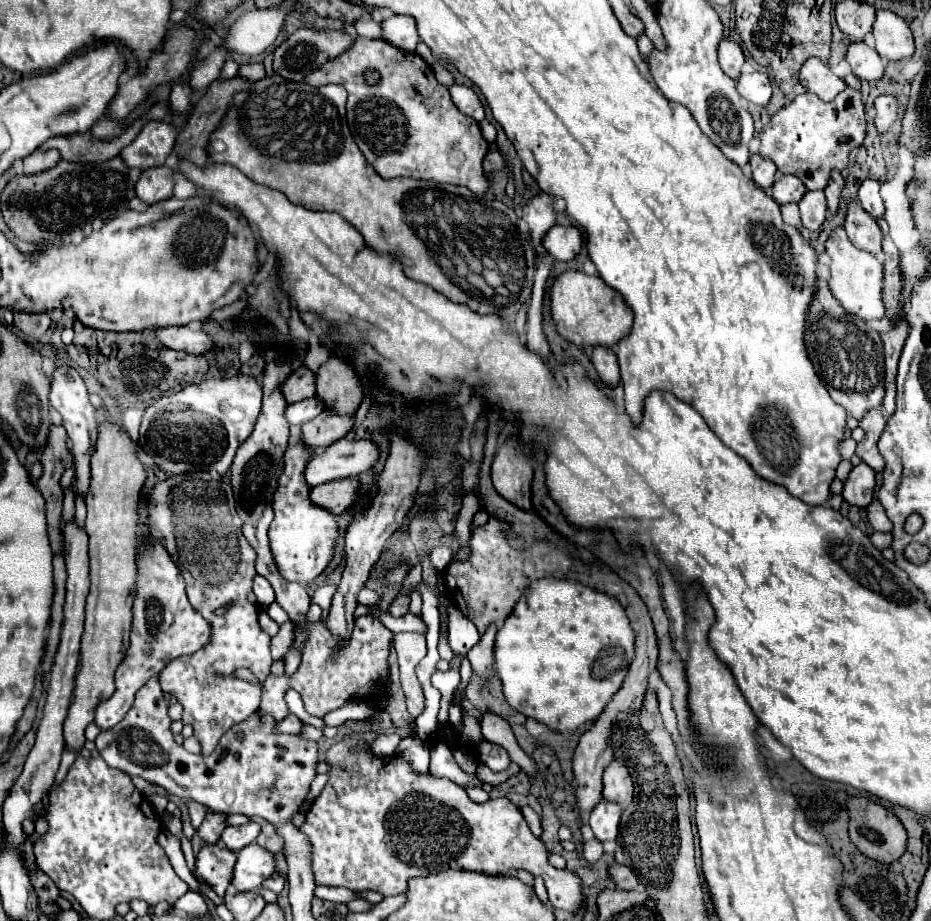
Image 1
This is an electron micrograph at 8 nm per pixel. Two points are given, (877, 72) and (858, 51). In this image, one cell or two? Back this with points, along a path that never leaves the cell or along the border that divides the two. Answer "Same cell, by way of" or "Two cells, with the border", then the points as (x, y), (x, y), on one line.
Same cell, by way of (871, 60)

